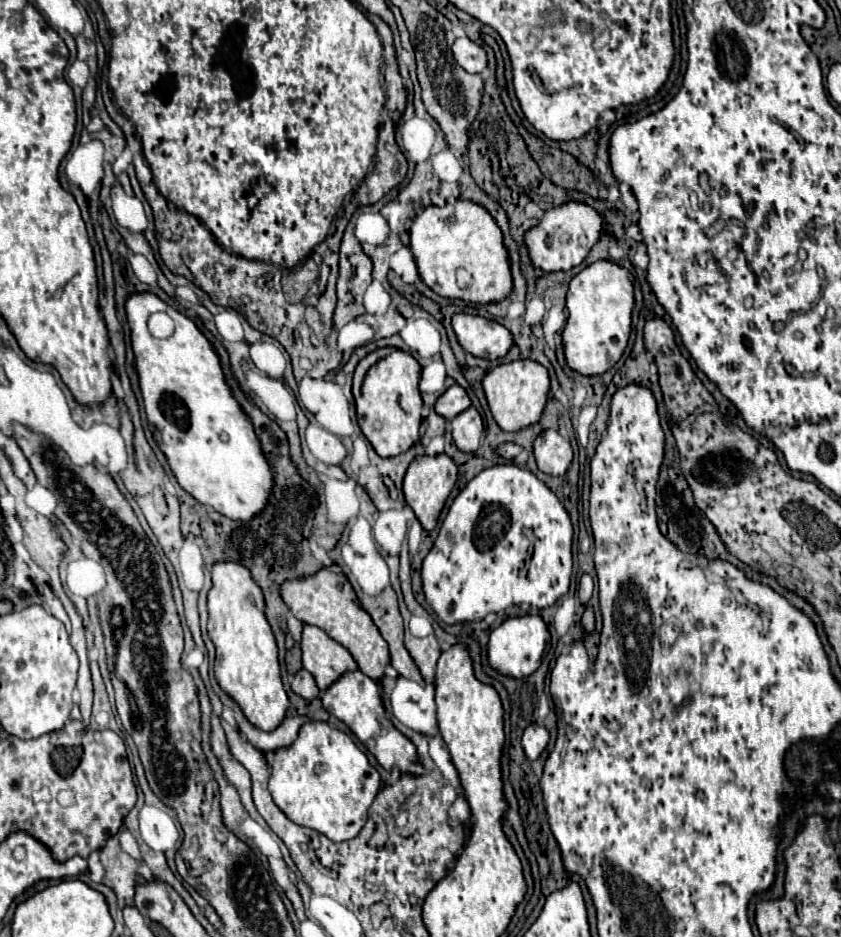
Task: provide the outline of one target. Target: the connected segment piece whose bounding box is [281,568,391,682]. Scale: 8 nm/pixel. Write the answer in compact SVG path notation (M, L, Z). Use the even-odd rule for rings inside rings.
M323 568L313 578L285 582L281 586L281 596L297 620L301 620L303 624L321 628L335 642L345 646L351 652L351 656L355 658L355 662L363 674L367 674L369 678L373 678L377 682L385 676L385 668L391 664L391 654L389 654L387 642L381 636L375 622L371 620L371 616L357 602L357 594L345 576L335 574L329 568Z

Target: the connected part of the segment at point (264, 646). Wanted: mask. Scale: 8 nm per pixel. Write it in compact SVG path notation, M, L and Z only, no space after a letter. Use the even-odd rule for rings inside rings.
M215 562L211 568L213 586L209 590L207 632L217 648L215 676L219 686L241 706L251 724L273 730L285 718L289 698L283 690L279 652L273 630L265 616L263 592L243 564Z

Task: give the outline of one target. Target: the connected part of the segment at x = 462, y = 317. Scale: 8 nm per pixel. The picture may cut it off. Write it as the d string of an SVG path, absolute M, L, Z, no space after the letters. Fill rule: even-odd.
M455 314L453 330L465 352L483 358L503 358L513 346L513 334L495 320L471 314Z

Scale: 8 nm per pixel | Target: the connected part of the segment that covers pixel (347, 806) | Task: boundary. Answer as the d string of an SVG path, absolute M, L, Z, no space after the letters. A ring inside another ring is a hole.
M305 722L303 728L299 730L299 740L295 740L291 748L279 748L279 752L275 752L269 776L269 792L275 804L293 822L313 828L335 842L351 840L361 832L367 820L367 810L375 800L379 788L381 788L379 772L369 764L367 756L357 748L351 736L347 736L337 728L331 728L327 722Z

